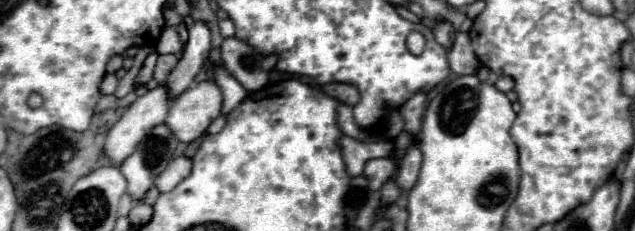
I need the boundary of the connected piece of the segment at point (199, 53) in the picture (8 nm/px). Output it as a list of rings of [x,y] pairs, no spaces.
[[[194,22],[192,28],[188,30],[188,40],[180,54],[180,60],[164,82],[170,100],[180,96],[194,82],[194,78],[198,76],[208,58],[208,52],[210,52],[210,30],[206,28],[204,22]]]

